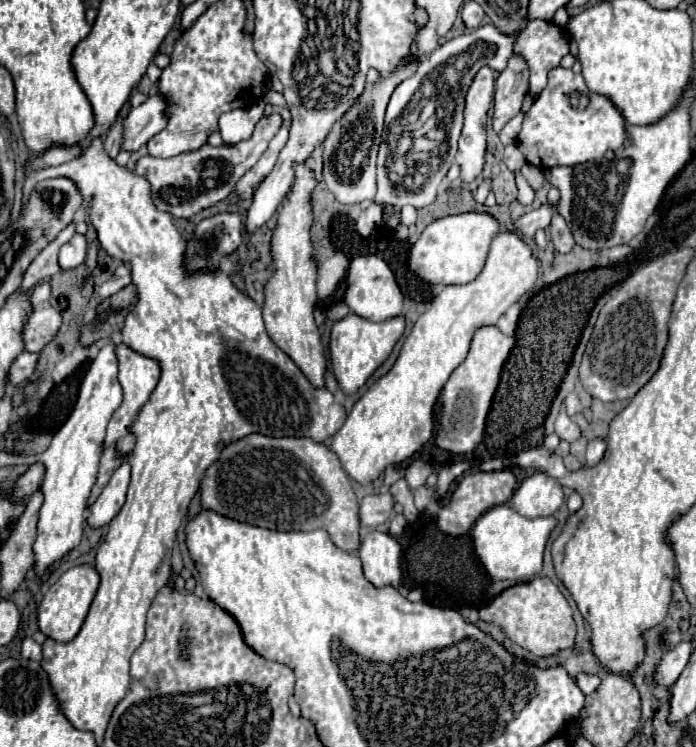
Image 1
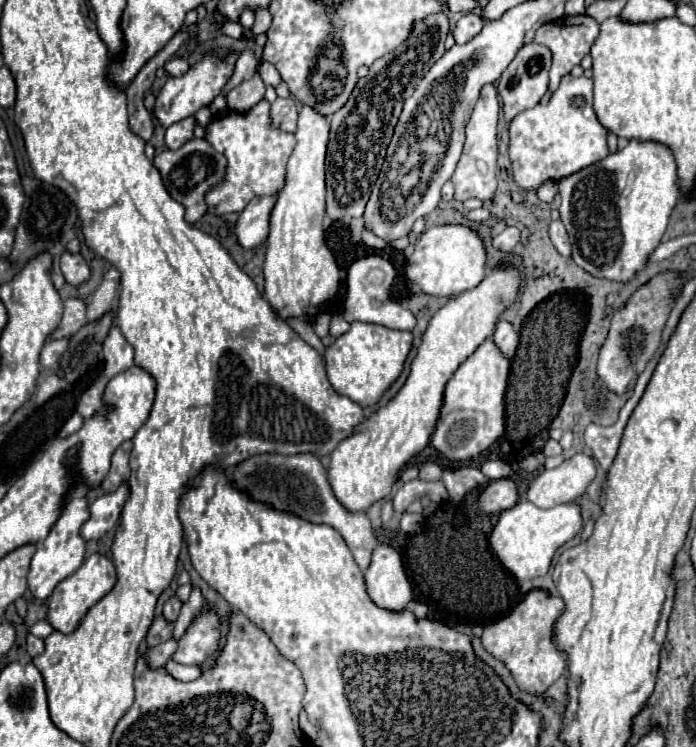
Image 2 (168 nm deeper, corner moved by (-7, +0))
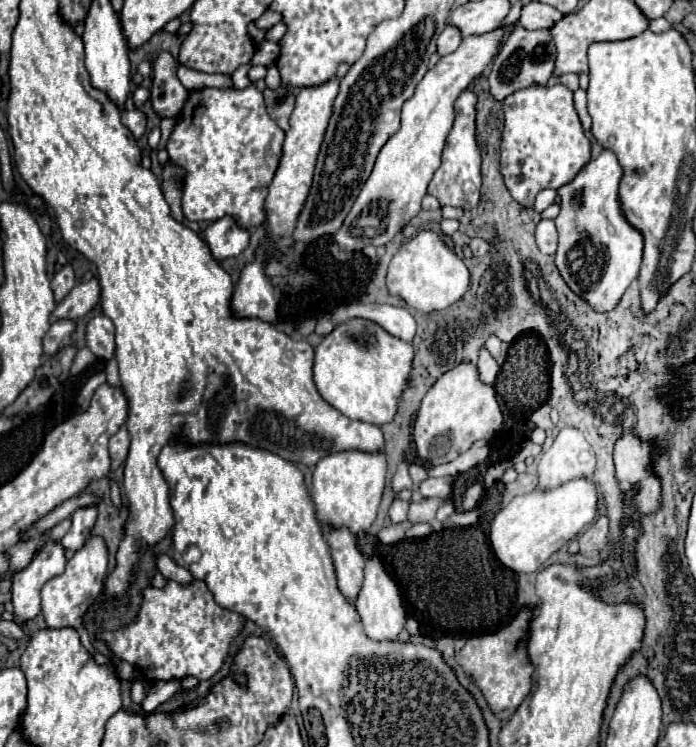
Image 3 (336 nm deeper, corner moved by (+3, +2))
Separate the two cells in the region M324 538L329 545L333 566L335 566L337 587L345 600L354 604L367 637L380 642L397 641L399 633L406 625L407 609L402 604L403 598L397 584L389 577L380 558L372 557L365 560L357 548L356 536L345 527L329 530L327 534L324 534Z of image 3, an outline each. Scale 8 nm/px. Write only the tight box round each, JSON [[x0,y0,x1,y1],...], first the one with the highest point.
[[324,529,366,604],[354,557,407,641]]

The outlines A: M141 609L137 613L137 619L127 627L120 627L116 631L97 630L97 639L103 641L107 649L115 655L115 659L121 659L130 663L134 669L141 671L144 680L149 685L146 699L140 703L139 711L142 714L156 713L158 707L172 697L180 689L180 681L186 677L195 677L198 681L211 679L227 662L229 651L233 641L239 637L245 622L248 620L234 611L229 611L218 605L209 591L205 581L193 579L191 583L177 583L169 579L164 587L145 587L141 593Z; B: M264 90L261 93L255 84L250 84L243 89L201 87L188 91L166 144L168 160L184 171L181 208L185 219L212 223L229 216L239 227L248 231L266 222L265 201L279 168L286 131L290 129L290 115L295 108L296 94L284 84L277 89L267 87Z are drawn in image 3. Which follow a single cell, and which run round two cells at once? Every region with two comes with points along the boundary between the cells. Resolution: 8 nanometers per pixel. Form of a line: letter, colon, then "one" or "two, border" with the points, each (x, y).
A: two, border (179, 682), (176, 679), (155, 680), (149, 685)
B: two, border (262, 93), (263, 104), (268, 116), (285, 132)

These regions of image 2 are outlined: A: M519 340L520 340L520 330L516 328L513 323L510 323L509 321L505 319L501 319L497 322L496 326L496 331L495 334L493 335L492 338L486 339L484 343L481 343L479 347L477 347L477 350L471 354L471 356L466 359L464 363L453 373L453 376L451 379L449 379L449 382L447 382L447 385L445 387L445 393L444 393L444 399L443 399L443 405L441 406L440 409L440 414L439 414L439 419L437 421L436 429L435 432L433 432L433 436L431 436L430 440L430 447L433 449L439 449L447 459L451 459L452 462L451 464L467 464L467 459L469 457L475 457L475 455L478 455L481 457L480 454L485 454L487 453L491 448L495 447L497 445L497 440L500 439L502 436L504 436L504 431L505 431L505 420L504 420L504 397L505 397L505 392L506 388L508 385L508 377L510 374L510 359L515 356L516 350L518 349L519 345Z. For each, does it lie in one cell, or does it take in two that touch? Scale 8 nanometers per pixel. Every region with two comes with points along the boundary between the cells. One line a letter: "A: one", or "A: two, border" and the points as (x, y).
A: two, border (492, 338), (496, 346), (509, 359)

